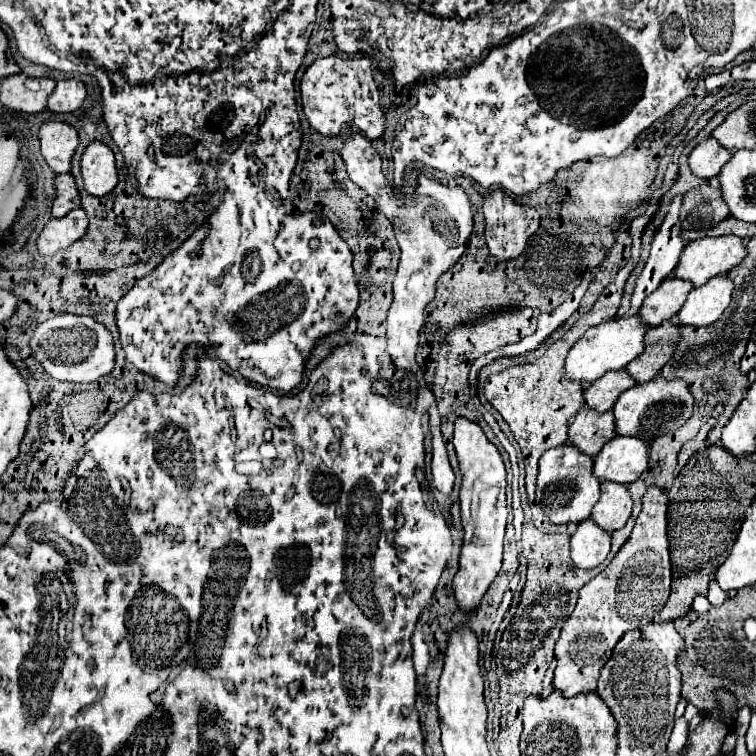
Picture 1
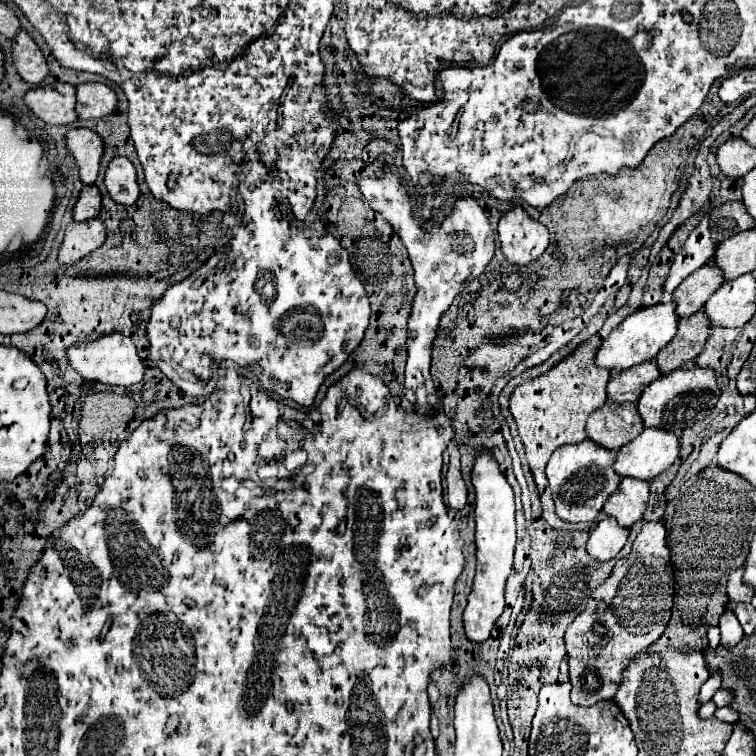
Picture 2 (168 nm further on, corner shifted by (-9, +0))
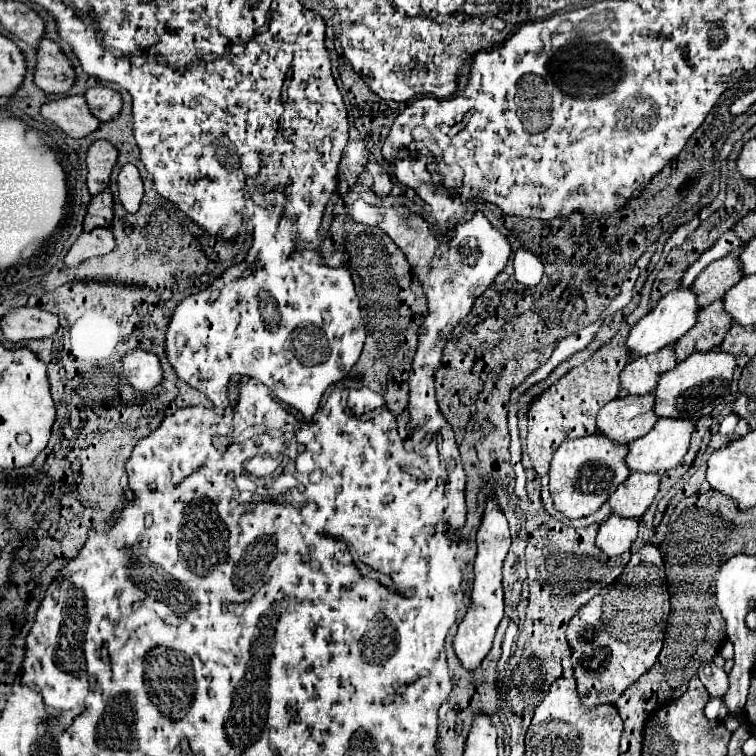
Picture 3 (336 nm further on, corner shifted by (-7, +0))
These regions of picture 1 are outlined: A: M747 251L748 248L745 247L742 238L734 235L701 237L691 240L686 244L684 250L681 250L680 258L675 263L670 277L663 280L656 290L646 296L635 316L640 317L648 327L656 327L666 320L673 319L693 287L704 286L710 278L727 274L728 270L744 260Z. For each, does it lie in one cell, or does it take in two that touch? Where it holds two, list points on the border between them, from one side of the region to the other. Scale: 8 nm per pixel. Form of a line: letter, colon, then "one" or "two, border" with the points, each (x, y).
A: two, border (670, 277), (686, 279), (693, 286)

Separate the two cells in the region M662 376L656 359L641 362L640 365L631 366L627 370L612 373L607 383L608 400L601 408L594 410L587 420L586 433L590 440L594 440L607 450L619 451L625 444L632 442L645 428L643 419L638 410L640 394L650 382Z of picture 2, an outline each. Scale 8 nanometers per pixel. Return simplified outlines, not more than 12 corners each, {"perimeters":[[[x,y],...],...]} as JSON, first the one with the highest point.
{"perimeters":[[[656,359],[612,373],[608,400],[639,401],[662,375]],[[606,400],[586,433],[619,451],[643,432],[638,401]]]}

